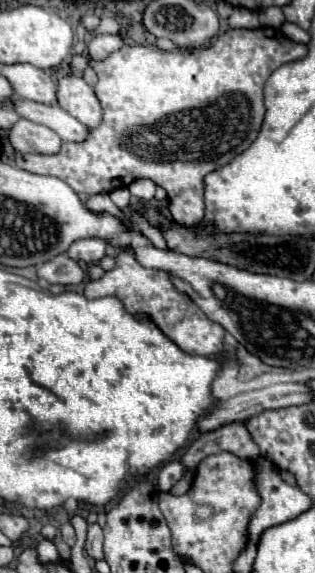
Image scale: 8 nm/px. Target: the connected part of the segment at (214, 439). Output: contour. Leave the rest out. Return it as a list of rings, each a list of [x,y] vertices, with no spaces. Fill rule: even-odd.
[[[229,422],[211,432],[205,432],[197,442],[187,448],[181,460],[189,470],[193,470],[203,458],[223,450],[247,460],[255,460],[259,456],[259,446],[253,442],[247,426],[243,422]]]

